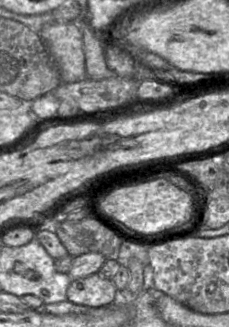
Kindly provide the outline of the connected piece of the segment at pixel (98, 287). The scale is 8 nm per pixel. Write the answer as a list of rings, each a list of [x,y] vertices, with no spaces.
[[[98,273],[74,279],[67,289],[67,300],[89,307],[109,306],[117,299],[117,288],[111,279]]]

